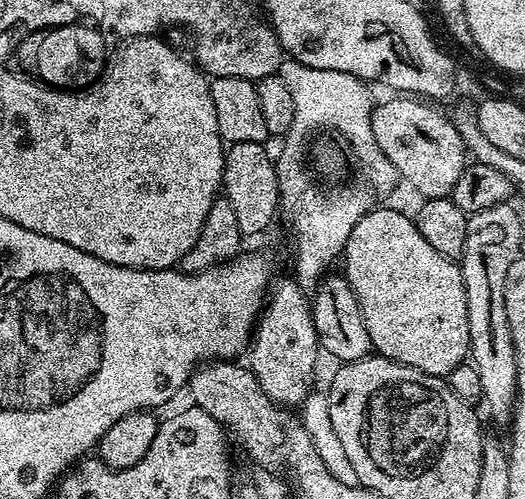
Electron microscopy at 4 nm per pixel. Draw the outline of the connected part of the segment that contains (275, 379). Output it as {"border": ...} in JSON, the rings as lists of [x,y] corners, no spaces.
{"border":[[[294,279],[279,280],[270,285],[263,310],[255,325],[249,345],[249,367],[260,383],[261,390],[280,406],[302,405],[312,392],[311,379],[315,376],[315,363],[321,357],[317,330],[313,326],[311,305],[306,293]]]}

